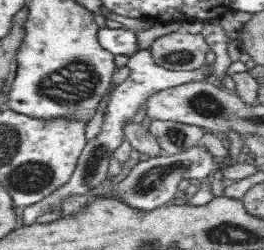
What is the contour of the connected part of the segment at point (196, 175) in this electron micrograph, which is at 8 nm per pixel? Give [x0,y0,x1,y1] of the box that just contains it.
[105,139,217,211]

